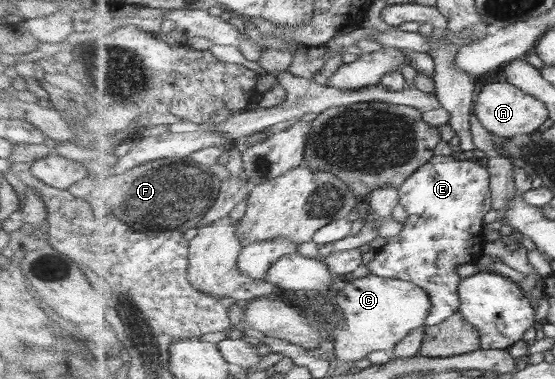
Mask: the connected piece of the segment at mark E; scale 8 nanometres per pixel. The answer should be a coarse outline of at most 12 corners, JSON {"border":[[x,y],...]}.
{"border":[[435,155],[399,187],[408,214],[367,267],[411,281],[425,325],[458,312],[456,267],[495,208],[484,160]]}

